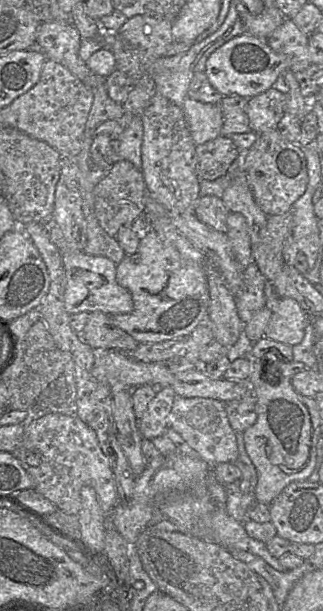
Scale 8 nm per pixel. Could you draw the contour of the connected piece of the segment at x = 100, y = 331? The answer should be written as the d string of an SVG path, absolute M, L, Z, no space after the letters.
M101 312L89 313L80 338L95 351L120 351L128 353L139 343L128 333L114 326L109 315Z

